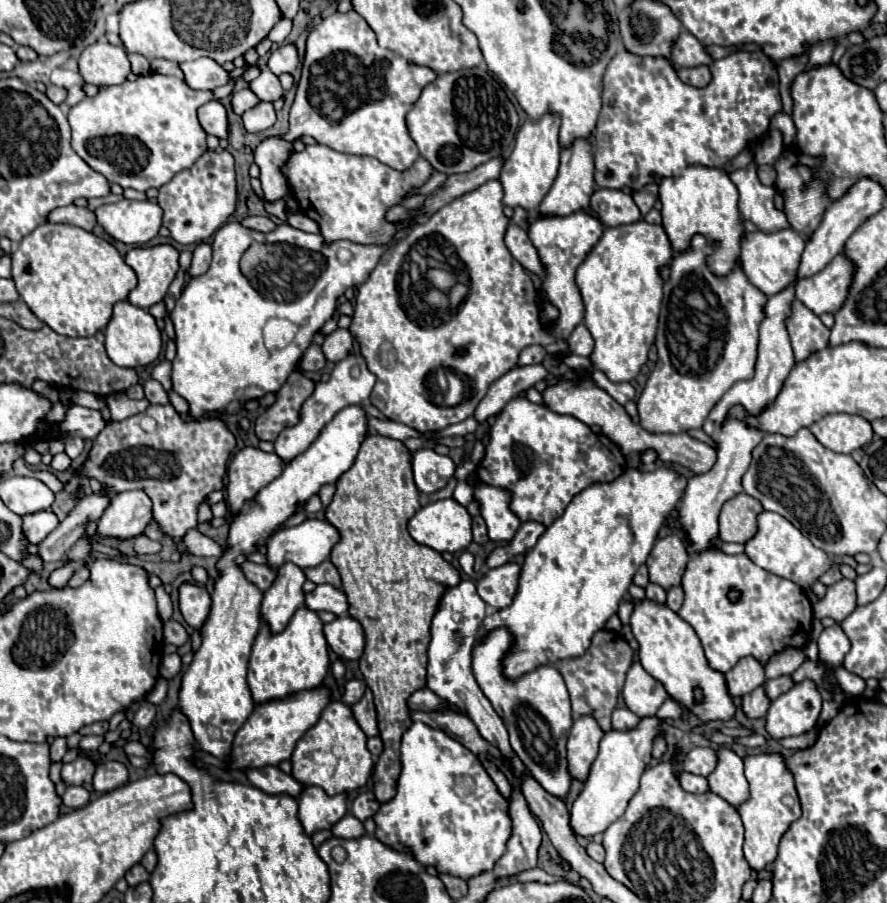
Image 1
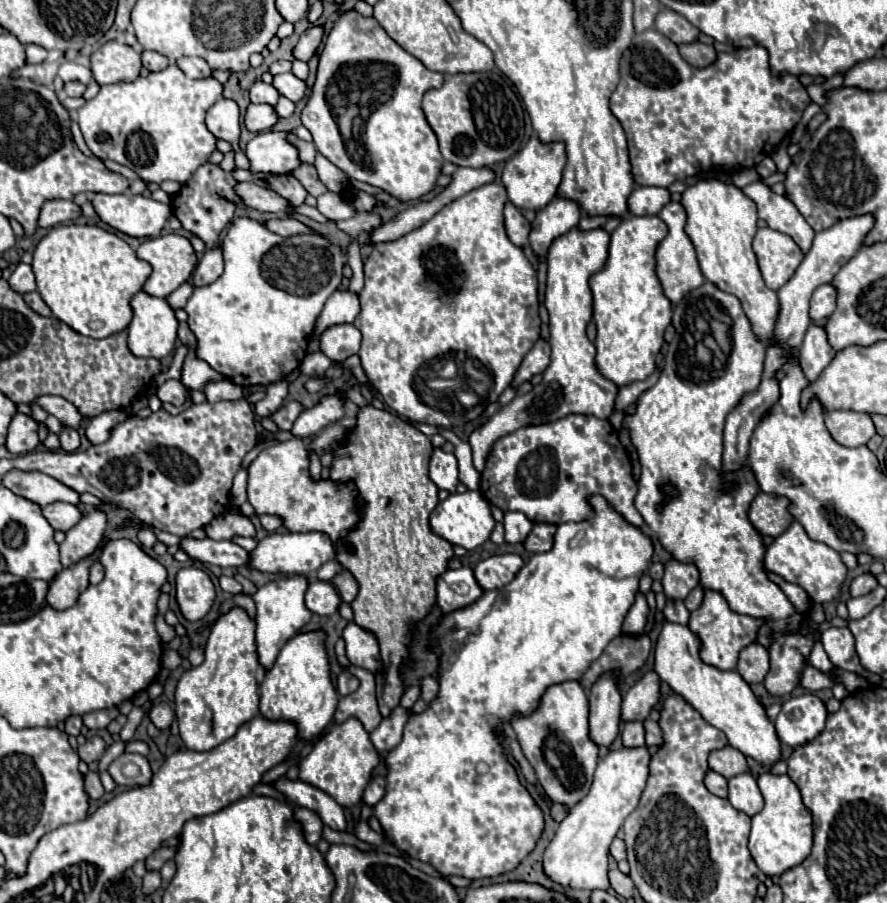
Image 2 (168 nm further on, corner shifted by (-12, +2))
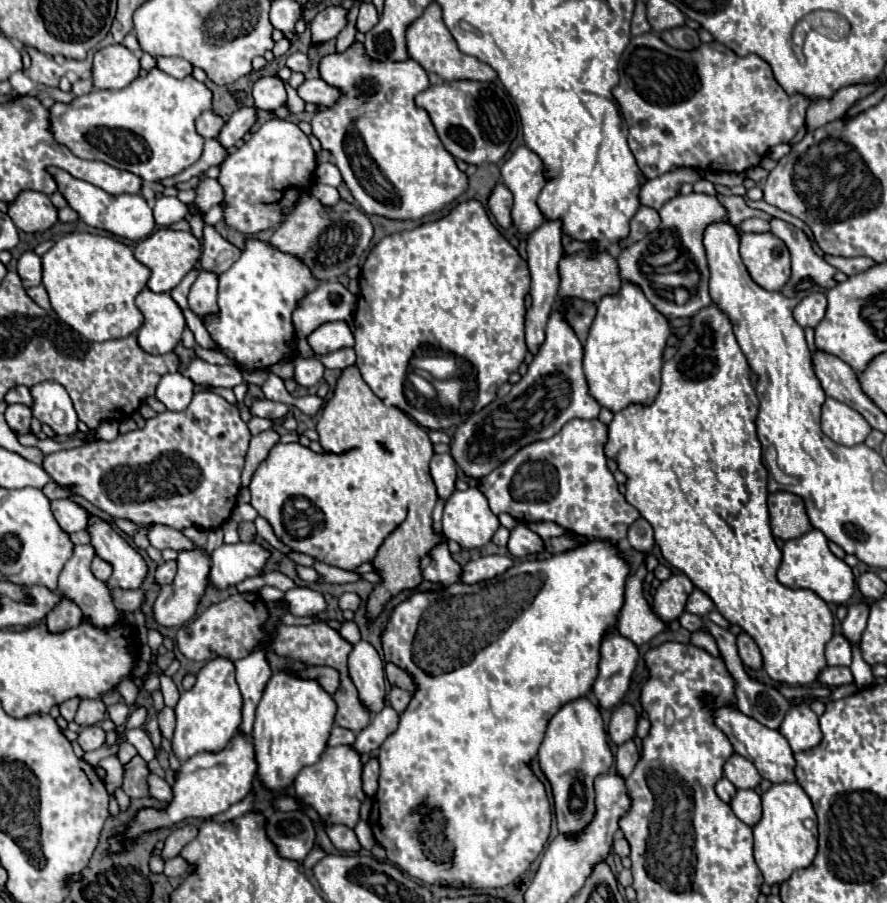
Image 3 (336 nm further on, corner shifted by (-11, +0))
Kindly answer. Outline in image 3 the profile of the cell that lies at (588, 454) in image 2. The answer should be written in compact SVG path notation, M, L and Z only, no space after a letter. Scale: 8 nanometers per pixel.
M571 419L551 439L535 441L517 451L505 465L483 477L479 489L495 515L509 513L523 523L551 521L579 535L619 543L639 513L619 493L615 477L605 465L605 441L607 425L599 419Z

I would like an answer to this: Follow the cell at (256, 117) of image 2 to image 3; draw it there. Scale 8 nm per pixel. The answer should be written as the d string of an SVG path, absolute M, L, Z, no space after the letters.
M241 107L237 109L223 125L221 133L217 135L217 141L225 147L225 149L231 149L235 145L235 141L239 141L255 123L257 119L257 109L255 107Z

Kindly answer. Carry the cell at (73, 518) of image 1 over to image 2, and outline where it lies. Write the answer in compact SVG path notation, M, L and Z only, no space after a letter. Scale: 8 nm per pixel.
M96 507L88 515L84 515L70 531L66 531L66 539L64 543L60 543L62 565L70 567L82 557L94 553L104 537L106 525L108 525L106 511Z

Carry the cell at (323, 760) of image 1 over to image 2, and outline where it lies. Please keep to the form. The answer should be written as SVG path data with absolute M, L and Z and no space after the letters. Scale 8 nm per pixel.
M346 719L346 723L332 723L326 733L314 743L308 757L300 763L300 779L332 795L342 807L352 807L362 799L362 791L372 779L372 771L378 767L380 755L370 743L368 731L358 719Z

